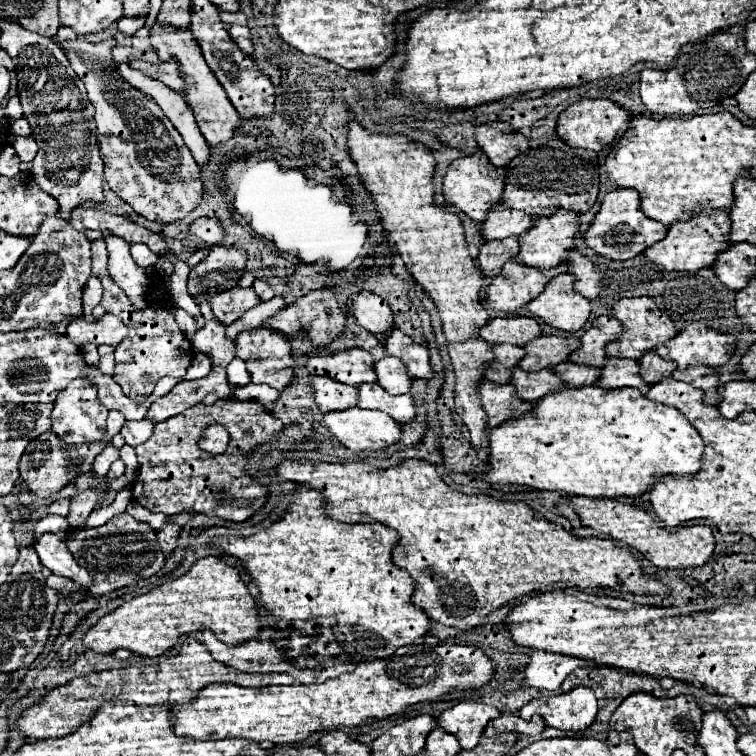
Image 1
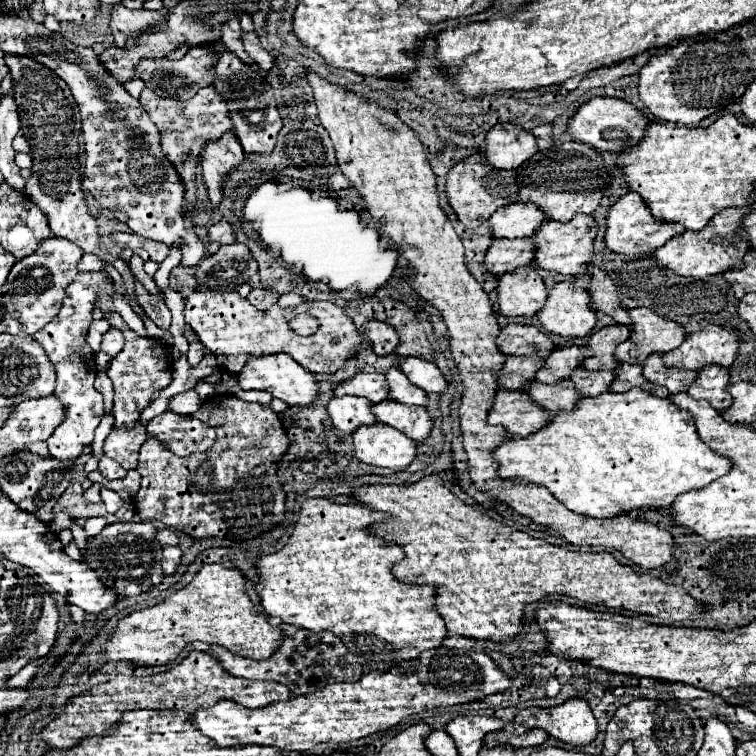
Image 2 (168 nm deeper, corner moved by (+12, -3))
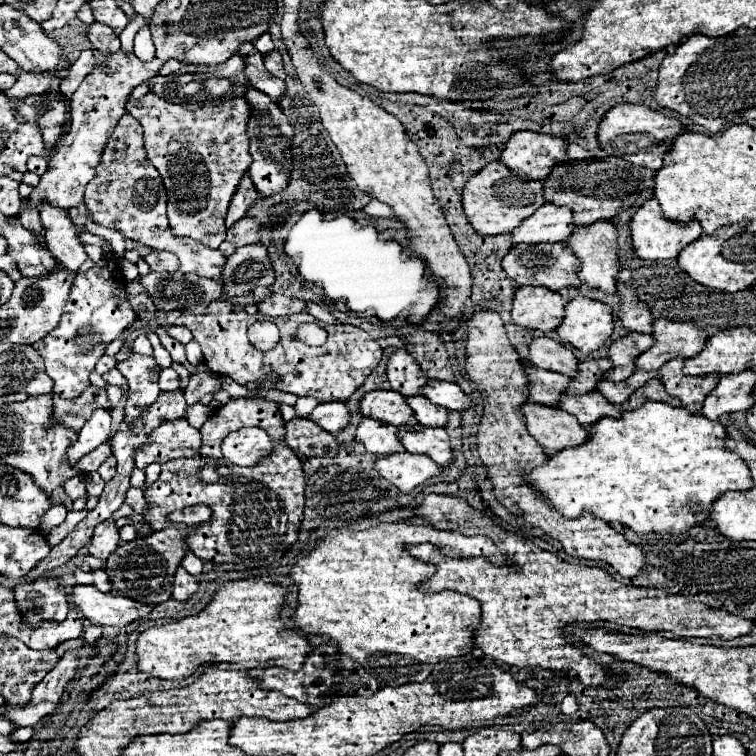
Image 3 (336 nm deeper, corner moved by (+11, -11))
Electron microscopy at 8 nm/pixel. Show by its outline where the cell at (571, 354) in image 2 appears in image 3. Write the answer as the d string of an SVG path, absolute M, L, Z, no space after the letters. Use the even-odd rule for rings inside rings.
M591 359L591 361L579 363L579 373L577 377L573 377L567 389L567 395L585 395L595 391L597 383L611 369L613 369L613 363L609 359Z

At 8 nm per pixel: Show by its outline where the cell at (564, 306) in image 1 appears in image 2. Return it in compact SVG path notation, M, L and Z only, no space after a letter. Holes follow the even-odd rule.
M570 281L556 283L546 299L546 305L536 313L546 333L562 337L584 337L596 323L596 313L588 307L588 291Z

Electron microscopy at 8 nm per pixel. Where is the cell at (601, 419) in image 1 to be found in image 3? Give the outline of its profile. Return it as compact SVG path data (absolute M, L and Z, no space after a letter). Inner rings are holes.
M647 401L641 409L635 411L625 411L621 419L613 419L613 417L605 417L597 423L593 423L589 427L589 441L579 445L579 447L571 447L571 449L563 449L557 455L553 455L545 465L537 467L537 471L533 469L529 475L525 475L529 479L529 483L541 491L541 495L545 499L549 499L549 503L561 511L565 517L569 519L577 519L581 515L581 511L591 511L595 517L607 521L607 523L619 523L623 527L633 529L637 535L645 535L645 533L671 533L671 535L679 535L689 531L695 525L701 525L703 521L709 519L711 507L713 503L727 491L747 491L753 487L753 477L751 471L747 467L747 463L737 455L731 453L725 447L725 437L727 437L727 429L719 423L719 421L709 421L705 419L705 415L693 415L689 411L685 411L683 407L673 407L667 403L655 403L655 401Z

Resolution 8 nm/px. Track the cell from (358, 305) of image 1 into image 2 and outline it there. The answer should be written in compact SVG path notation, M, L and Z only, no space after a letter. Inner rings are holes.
M370 319L366 323L364 337L370 341L376 355L388 355L398 345L398 335L396 335L394 327L384 321L378 321L378 319Z

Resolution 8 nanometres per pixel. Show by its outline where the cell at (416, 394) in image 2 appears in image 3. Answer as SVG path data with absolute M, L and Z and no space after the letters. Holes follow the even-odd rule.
M417 395L417 397L409 397L407 399L409 407L415 411L415 417L421 425L425 427L447 427L449 421L449 409L439 407L435 403L431 403L427 397Z

